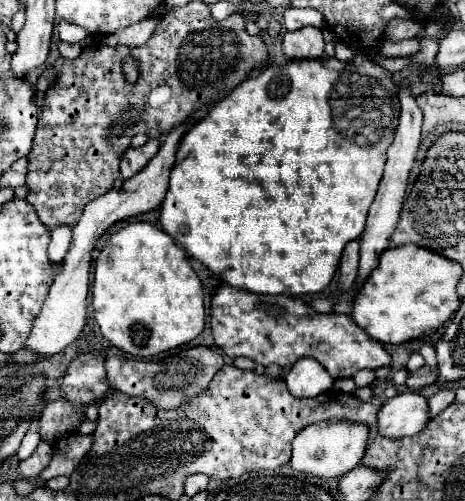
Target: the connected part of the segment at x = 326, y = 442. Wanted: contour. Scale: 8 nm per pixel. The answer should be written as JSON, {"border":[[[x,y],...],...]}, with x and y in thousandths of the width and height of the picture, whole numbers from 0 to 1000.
{"border":[[[748,840],[671,844],[632,872],[624,932],[641,944],[658,944],[692,956],[735,952],[774,924],[787,900],[787,872],[791,872],[791,852],[778,844],[748,844]]]}

